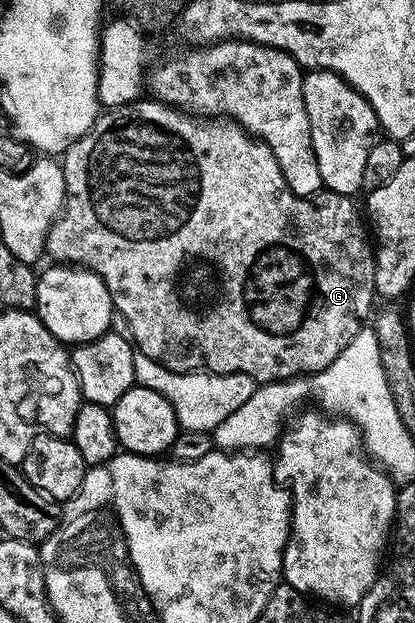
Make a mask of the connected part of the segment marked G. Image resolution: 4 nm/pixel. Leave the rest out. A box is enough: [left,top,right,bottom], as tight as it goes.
[45,101,376,385]

